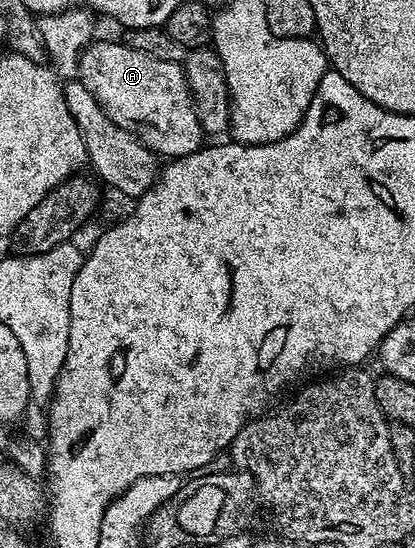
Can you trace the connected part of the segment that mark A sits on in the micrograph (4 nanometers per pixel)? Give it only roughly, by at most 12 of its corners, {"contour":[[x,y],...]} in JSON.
{"contour":[[91,42],[77,79],[159,157],[203,147],[181,63]]}

